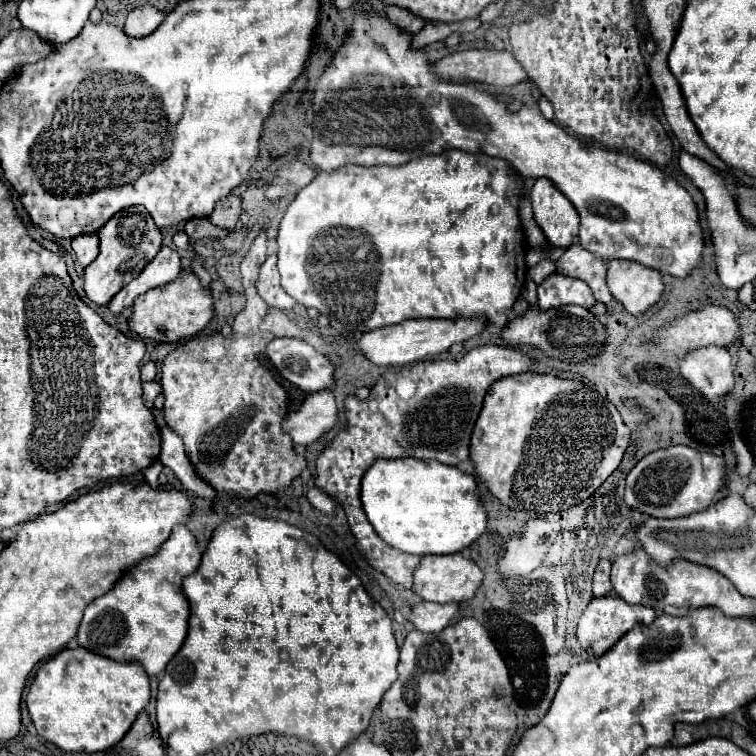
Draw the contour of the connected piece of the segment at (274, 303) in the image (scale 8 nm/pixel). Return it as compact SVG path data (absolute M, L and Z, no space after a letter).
M269 256L263 262L263 266L259 270L259 278L257 278L257 292L267 302L267 306L271 306L271 308L291 310L295 306L295 300L291 296L287 296L279 284L277 256Z

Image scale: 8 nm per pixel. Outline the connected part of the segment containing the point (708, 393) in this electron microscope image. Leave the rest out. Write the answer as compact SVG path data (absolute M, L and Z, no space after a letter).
M705 346L701 350L691 352L679 364L681 376L697 388L707 400L723 398L731 392L733 378L733 358L729 350L719 346Z

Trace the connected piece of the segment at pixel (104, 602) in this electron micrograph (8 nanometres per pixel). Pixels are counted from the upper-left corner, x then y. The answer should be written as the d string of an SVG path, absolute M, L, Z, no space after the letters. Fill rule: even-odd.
M175 526L155 556L141 560L105 596L85 608L77 634L79 646L117 662L137 660L149 676L161 676L187 636L189 602L183 594L183 578L193 574L199 562L201 550L195 536L187 526Z

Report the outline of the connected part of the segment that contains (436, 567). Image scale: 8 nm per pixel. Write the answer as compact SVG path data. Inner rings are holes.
M447 554L447 556L423 556L415 574L413 574L413 592L421 596L424 601L448 603L465 602L471 600L475 590L483 580L481 568L473 562L463 558L461 554Z

